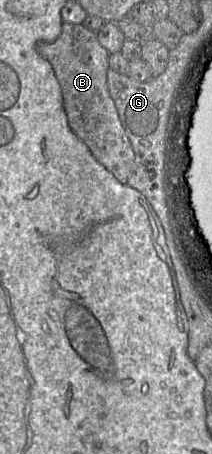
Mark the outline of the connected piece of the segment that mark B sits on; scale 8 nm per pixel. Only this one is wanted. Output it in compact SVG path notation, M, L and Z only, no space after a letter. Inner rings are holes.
M62 22L58 38L53 43L38 42L36 51L51 64L54 70L61 87L64 109L72 131L85 143L100 164L111 172L120 183L126 184L133 167L134 151L121 125L114 101L109 94L107 86L108 51L99 44L96 34L82 24L65 22Z

